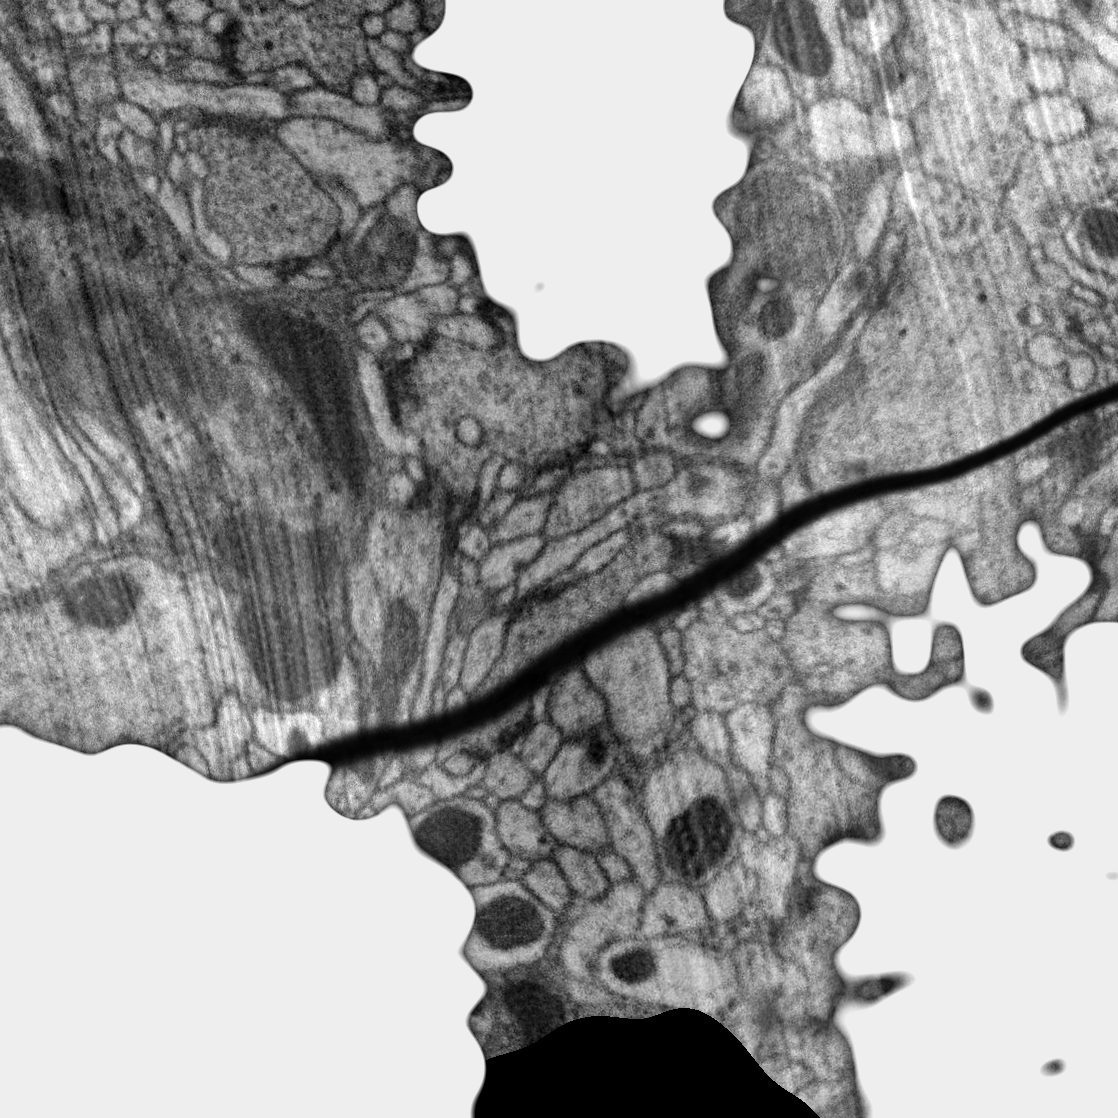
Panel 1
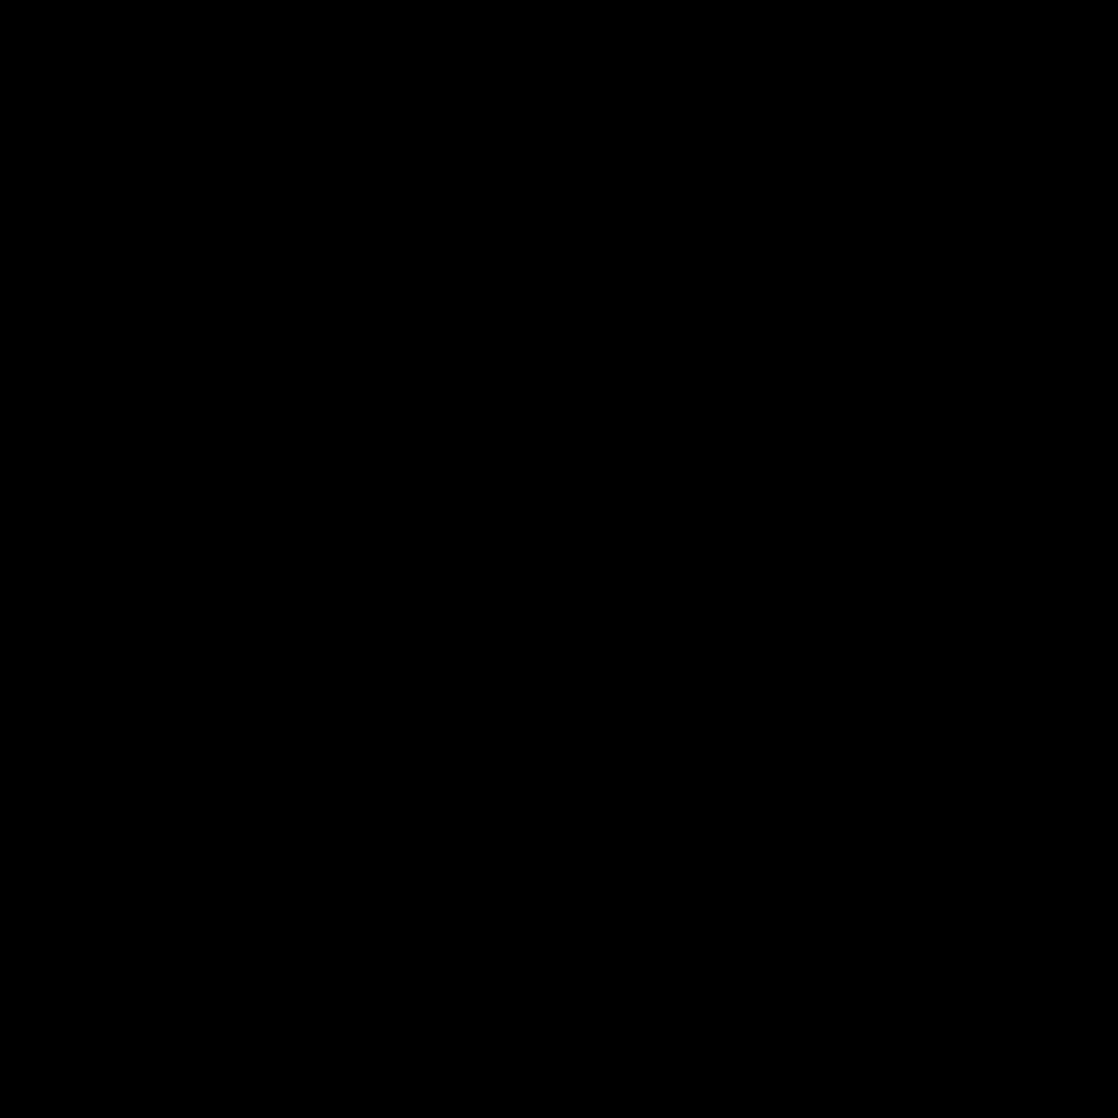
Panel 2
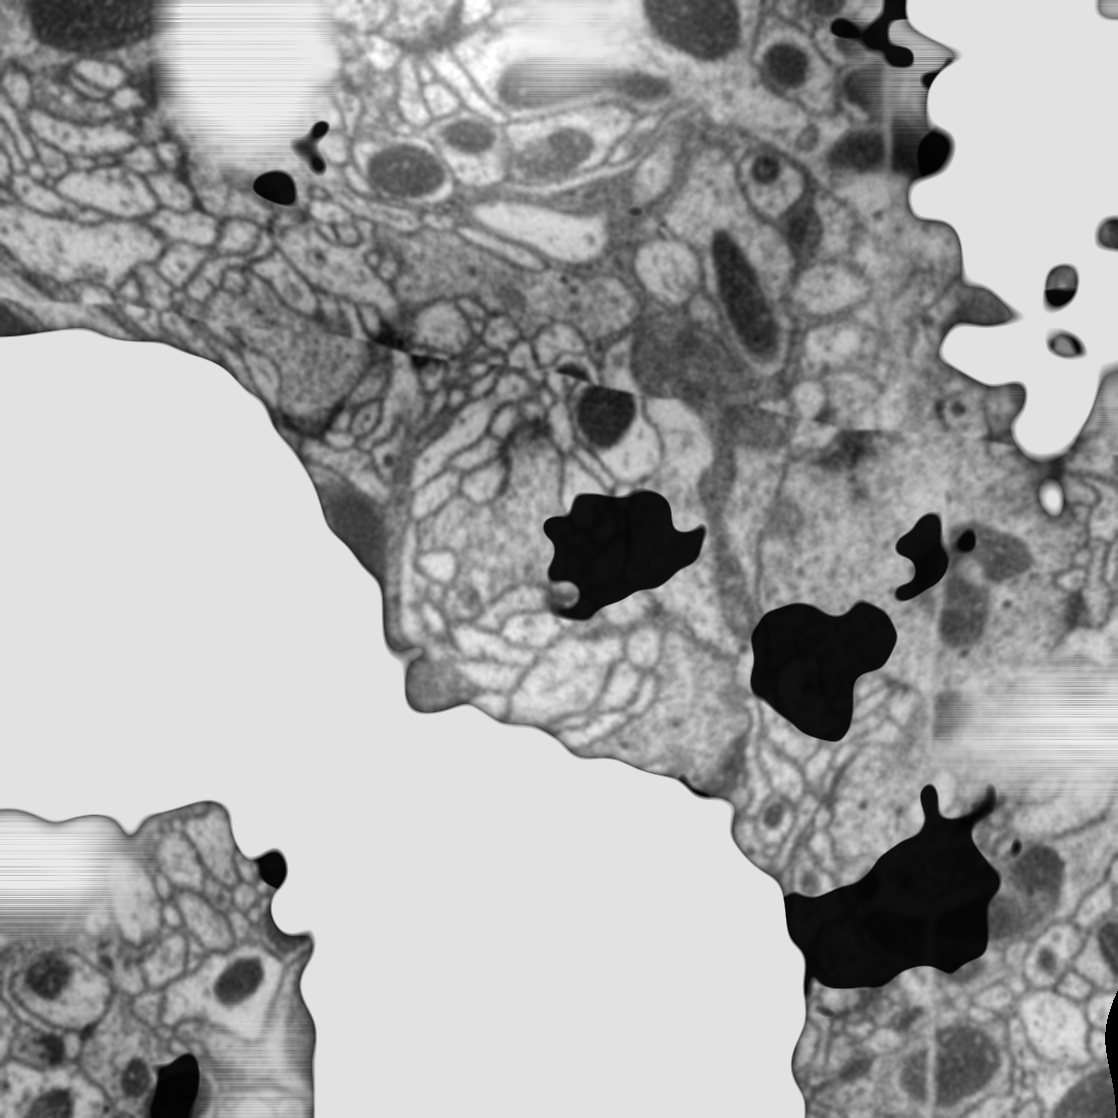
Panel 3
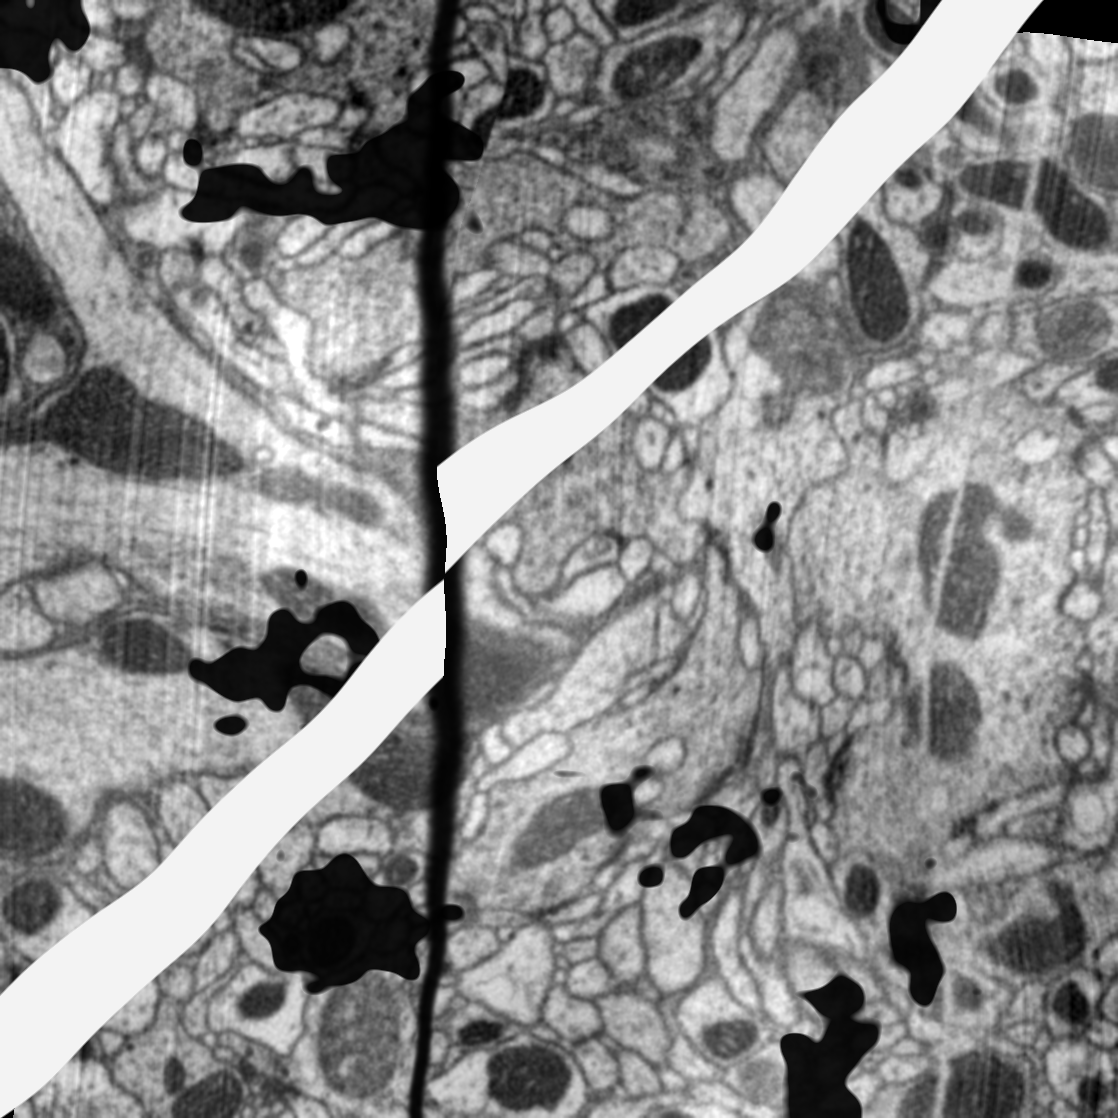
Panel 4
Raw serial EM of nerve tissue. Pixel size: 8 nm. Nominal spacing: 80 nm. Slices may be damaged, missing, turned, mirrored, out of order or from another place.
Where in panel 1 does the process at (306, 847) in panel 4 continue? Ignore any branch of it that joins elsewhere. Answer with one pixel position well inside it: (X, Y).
(218, 747)

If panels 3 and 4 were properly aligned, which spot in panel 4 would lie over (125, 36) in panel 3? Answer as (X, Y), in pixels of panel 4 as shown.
(322, 14)

